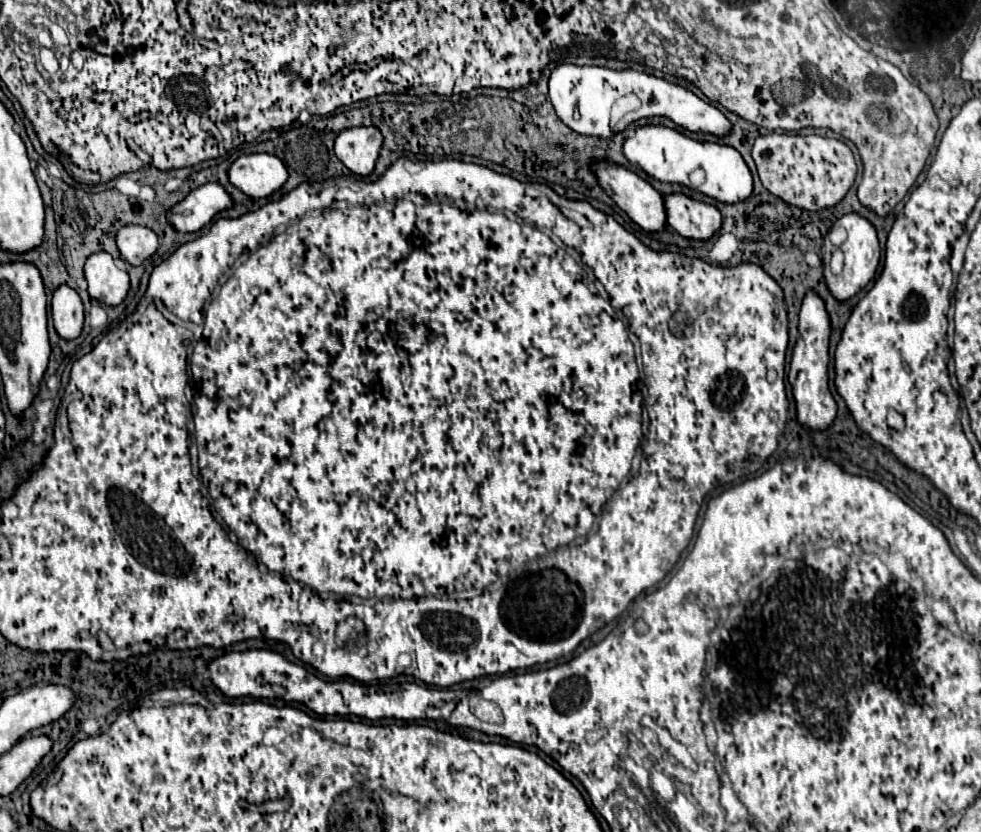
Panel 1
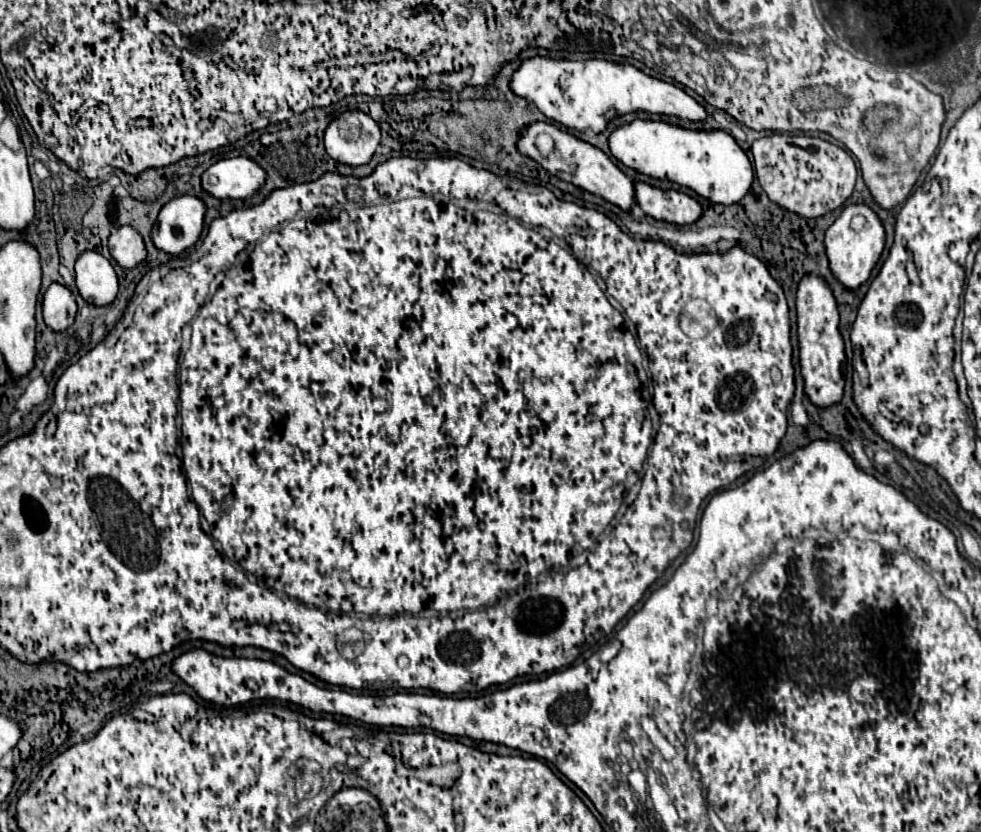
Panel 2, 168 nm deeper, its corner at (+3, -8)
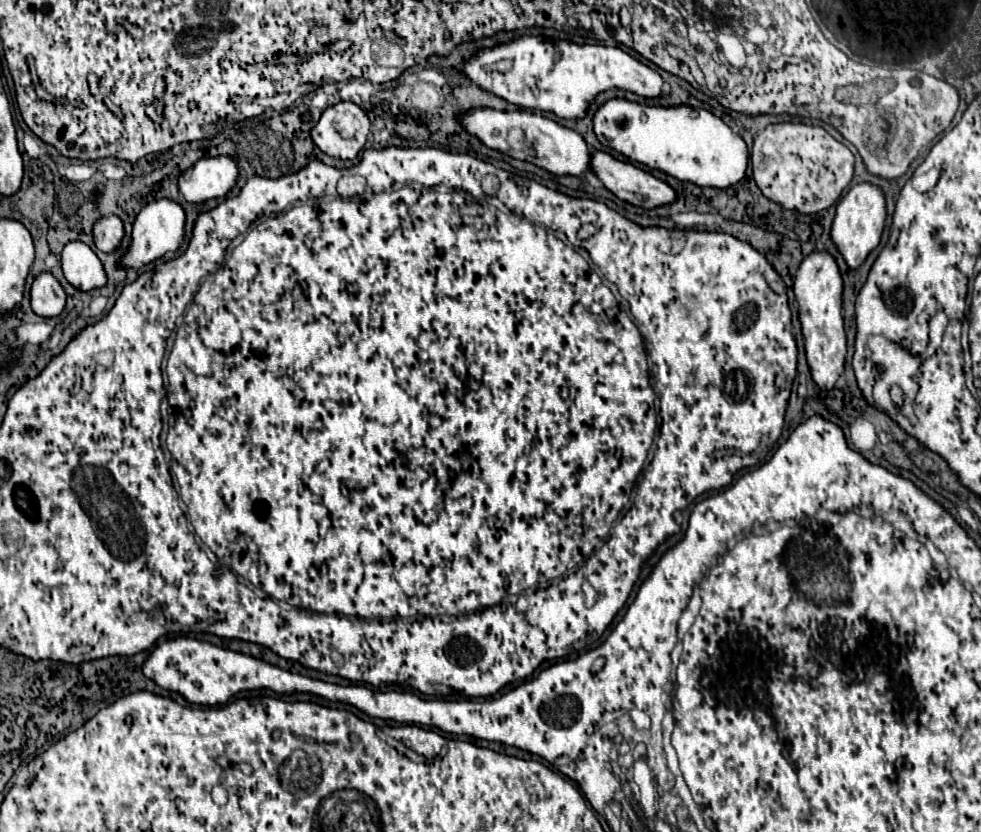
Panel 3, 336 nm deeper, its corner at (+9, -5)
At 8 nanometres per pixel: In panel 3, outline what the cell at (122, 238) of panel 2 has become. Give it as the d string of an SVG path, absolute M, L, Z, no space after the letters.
M106 216L100 218L94 226L94 244L102 252L116 252L120 242L124 238L124 224L118 216Z

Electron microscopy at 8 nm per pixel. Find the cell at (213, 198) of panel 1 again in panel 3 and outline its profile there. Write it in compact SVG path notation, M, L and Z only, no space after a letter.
M160 198L146 204L142 212L136 216L132 230L132 244L128 248L128 254L122 258L122 266L126 266L128 270L138 270L140 266L154 262L168 252L176 252L184 240L184 226L186 226L186 212L176 200Z

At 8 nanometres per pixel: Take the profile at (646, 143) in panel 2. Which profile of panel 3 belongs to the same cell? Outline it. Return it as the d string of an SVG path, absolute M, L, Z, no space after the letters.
M608 100L594 114L594 132L602 146L624 154L632 162L702 188L730 188L744 178L748 166L744 140L708 110L700 110L692 118L686 106L662 108L628 100Z

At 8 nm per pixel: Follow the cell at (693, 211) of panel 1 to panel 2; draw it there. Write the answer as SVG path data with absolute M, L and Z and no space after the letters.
M634 183L636 205L650 217L658 221L668 221L676 225L690 225L702 215L702 207L696 199L674 189L660 189L648 183Z

